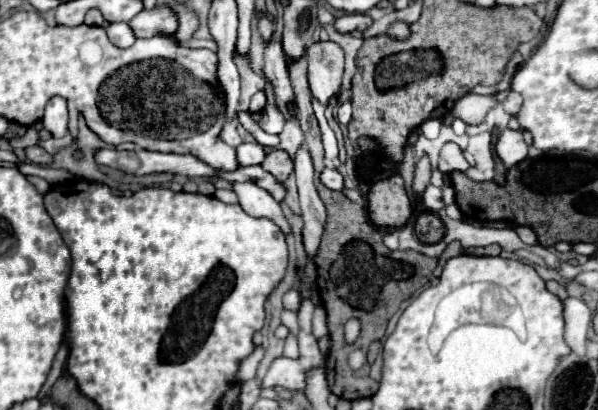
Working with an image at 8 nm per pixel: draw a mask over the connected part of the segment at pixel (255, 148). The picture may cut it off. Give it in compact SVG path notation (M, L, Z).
M251 142L251 144L239 144L239 146L235 148L235 152L237 152L237 162L239 162L239 166L261 164L263 158L265 158L263 146L257 144L257 142Z

